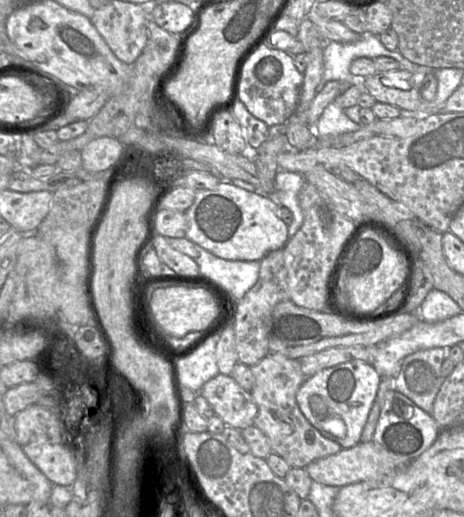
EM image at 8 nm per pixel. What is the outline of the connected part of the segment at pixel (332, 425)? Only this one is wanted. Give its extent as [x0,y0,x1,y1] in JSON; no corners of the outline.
[296,361,381,449]

